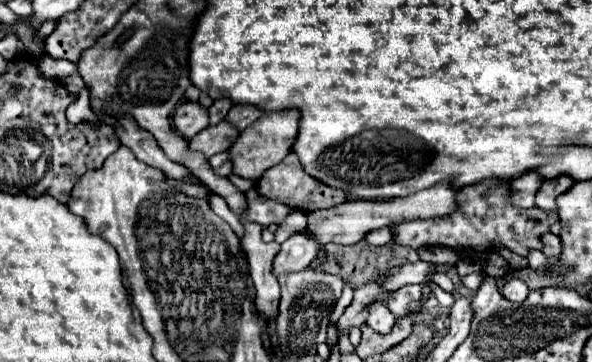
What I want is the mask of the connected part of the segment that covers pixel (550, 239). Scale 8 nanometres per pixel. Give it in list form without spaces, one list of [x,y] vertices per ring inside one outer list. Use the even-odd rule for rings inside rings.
[[[545,232],[541,236],[541,242],[543,242],[543,254],[547,258],[557,258],[561,254],[561,238],[551,234],[551,232]]]

